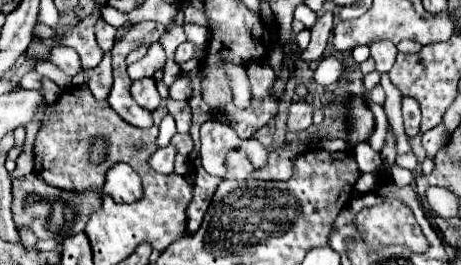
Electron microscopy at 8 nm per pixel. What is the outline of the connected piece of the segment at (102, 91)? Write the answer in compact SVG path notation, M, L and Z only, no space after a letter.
M107 51L105 57L101 59L101 63L95 69L83 71L85 75L85 83L91 89L95 99L107 99L111 85L113 85L113 75L111 75L111 53Z

